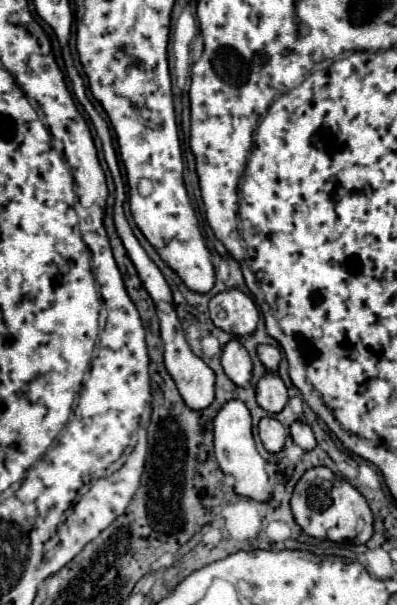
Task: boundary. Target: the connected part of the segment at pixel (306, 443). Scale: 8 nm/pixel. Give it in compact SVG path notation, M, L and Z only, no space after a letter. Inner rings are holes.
M299 421L291 425L291 437L293 437L293 441L295 441L303 451L311 451L311 449L315 449L315 445L317 445L311 427L305 425L305 423L299 423Z

